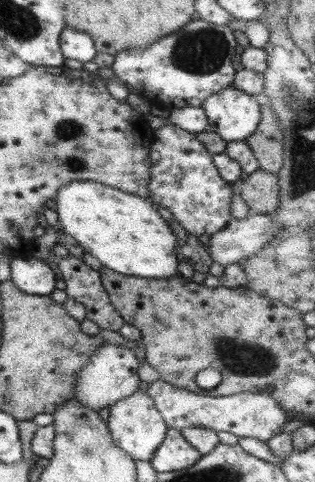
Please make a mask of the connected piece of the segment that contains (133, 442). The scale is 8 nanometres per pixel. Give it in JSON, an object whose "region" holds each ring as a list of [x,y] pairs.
{"region":[[[138,389],[130,397],[117,401],[108,408],[107,427],[113,439],[121,451],[125,451],[134,462],[149,462],[149,457],[155,453],[157,445],[163,441],[168,428],[161,415],[156,411],[153,401],[145,392]]]}

